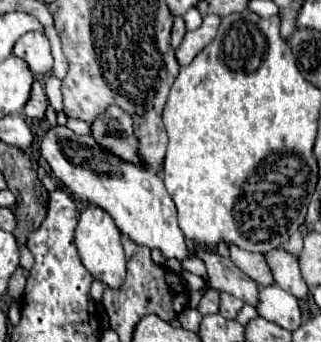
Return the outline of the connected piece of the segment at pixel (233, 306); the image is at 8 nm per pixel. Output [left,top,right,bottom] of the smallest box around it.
[221,292,243,320]

